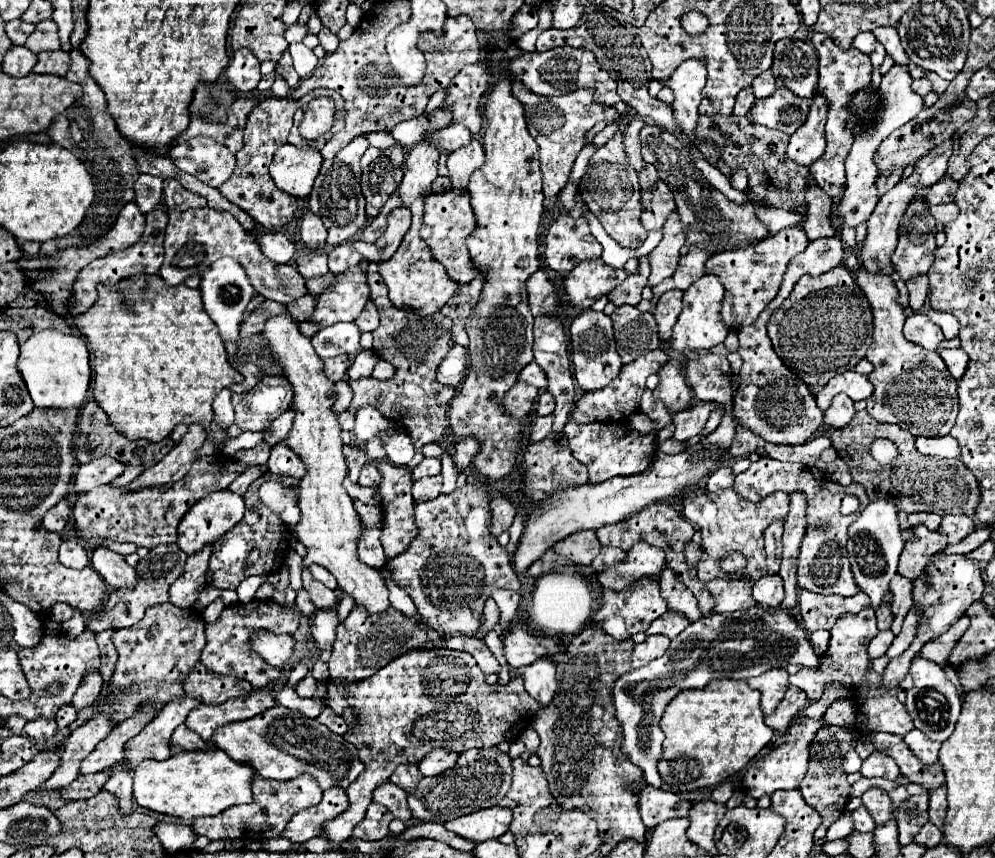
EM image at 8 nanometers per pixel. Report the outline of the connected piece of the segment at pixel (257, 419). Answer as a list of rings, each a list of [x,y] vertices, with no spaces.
[[[264,376],[252,390],[234,394],[236,424],[242,430],[264,432],[292,404],[288,392],[292,392],[292,386],[284,376]]]

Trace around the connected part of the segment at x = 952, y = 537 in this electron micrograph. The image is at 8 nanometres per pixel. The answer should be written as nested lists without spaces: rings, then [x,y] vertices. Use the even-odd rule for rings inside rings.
[[[948,514],[942,518],[942,524],[938,528],[938,532],[946,534],[948,536],[948,544],[956,544],[960,542],[962,538],[966,538],[970,532],[976,530],[976,524],[970,516],[966,514],[960,514],[960,516],[954,516],[954,514]]]

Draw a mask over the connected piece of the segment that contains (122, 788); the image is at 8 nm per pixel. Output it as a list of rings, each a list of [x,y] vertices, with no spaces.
[[[118,762],[110,768],[110,778],[106,780],[104,788],[118,796],[120,808],[132,812],[132,772],[126,772]]]

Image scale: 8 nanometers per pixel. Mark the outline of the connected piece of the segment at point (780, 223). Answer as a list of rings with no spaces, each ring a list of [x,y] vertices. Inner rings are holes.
[[[754,204],[754,206],[758,210],[758,216],[762,216],[762,222],[766,222],[766,226],[770,228],[770,234],[774,234],[776,230],[782,230],[786,226],[804,222],[802,212],[788,212],[788,210],[776,210],[776,208],[758,208],[758,204]]]

